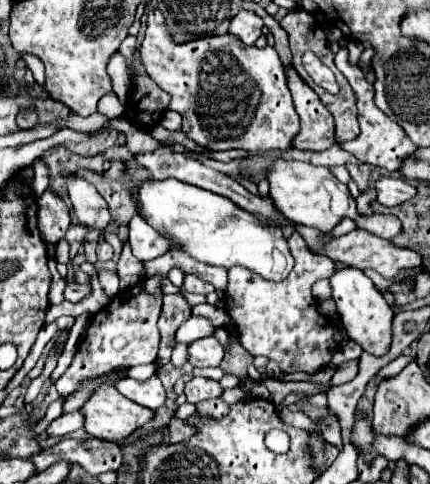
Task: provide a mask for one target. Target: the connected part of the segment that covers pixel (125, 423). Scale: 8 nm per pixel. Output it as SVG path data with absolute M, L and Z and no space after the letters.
M110 385L96 387L94 393L90 395L90 399L80 407L80 411L84 413L84 431L88 435L92 435L92 437L96 437L100 441L114 441L114 443L122 443L130 433L144 427L154 415L152 409L146 409L146 407L126 399L124 395L120 395Z

